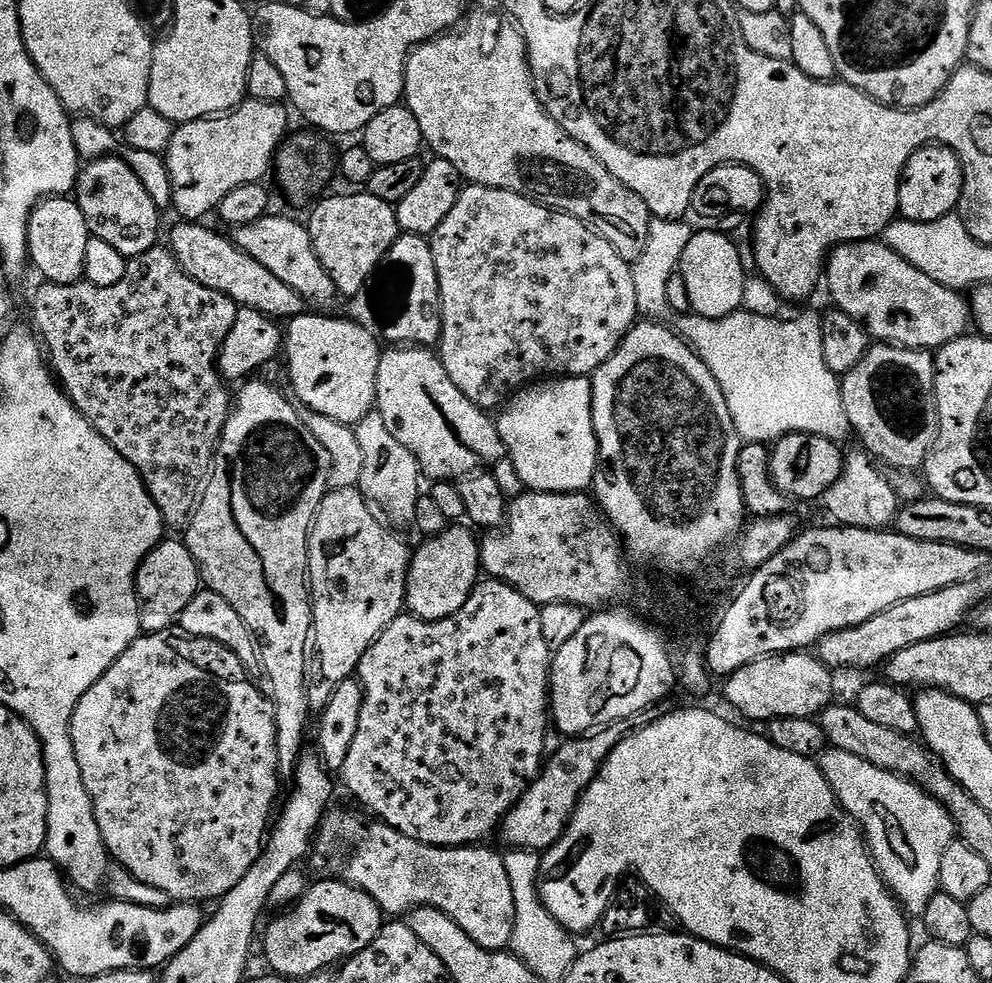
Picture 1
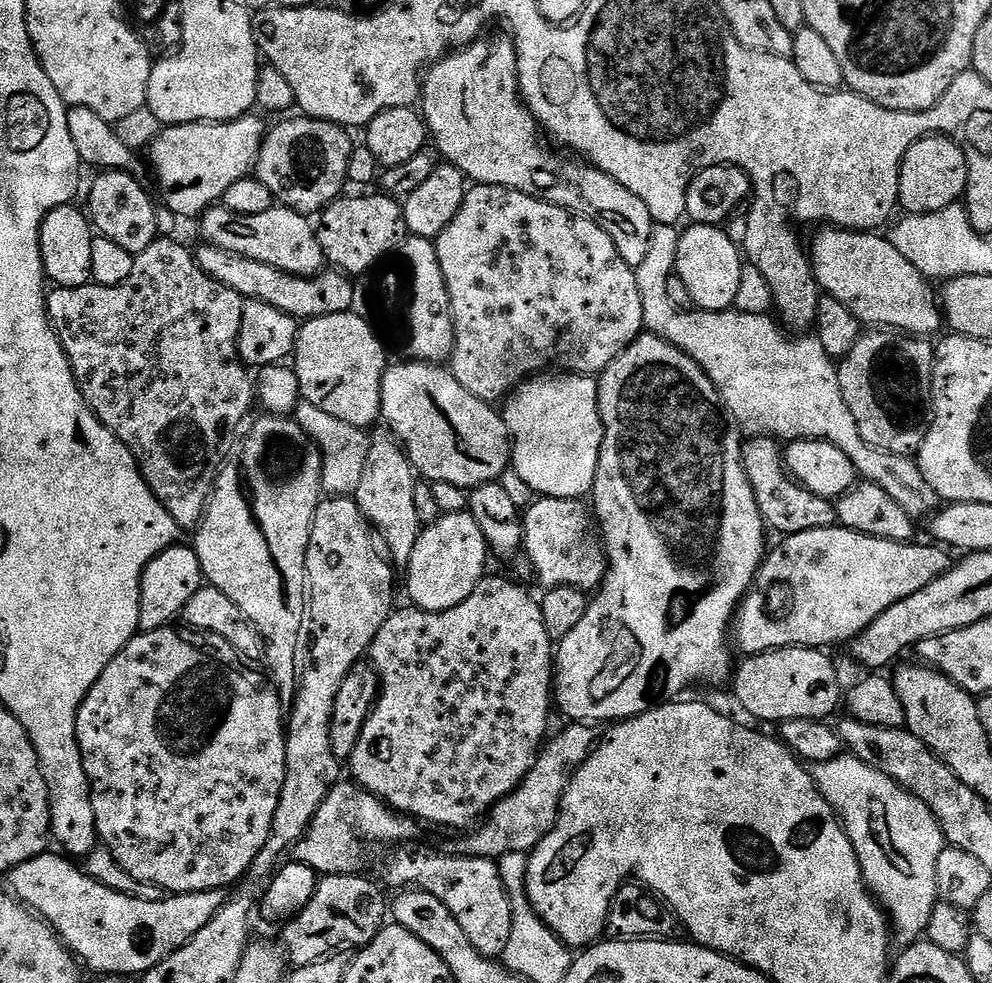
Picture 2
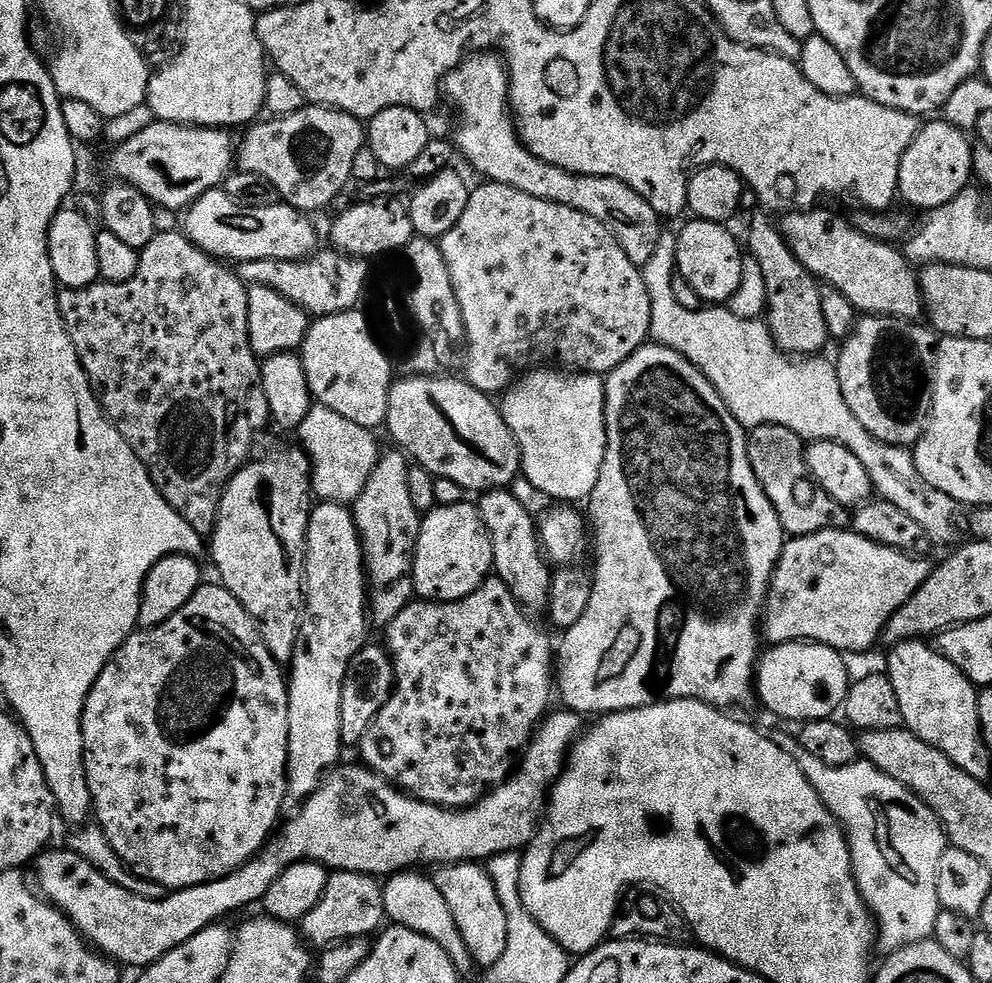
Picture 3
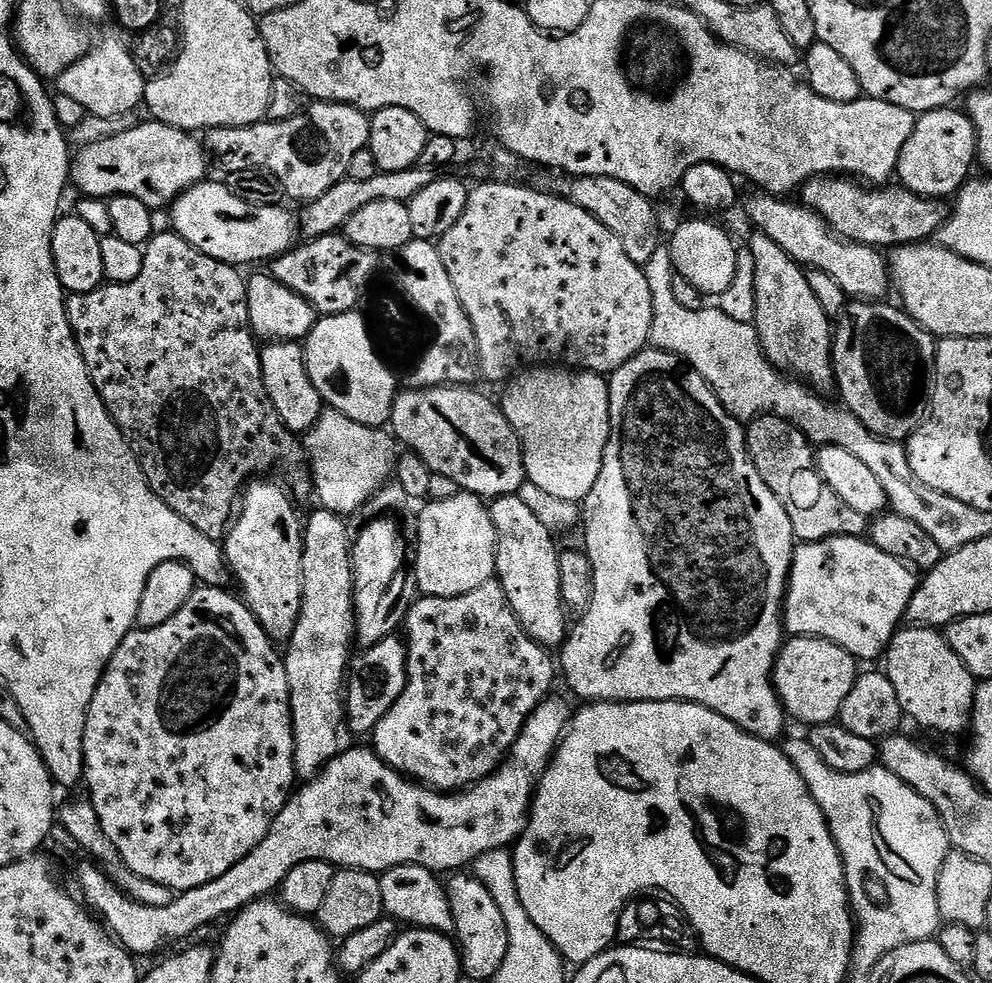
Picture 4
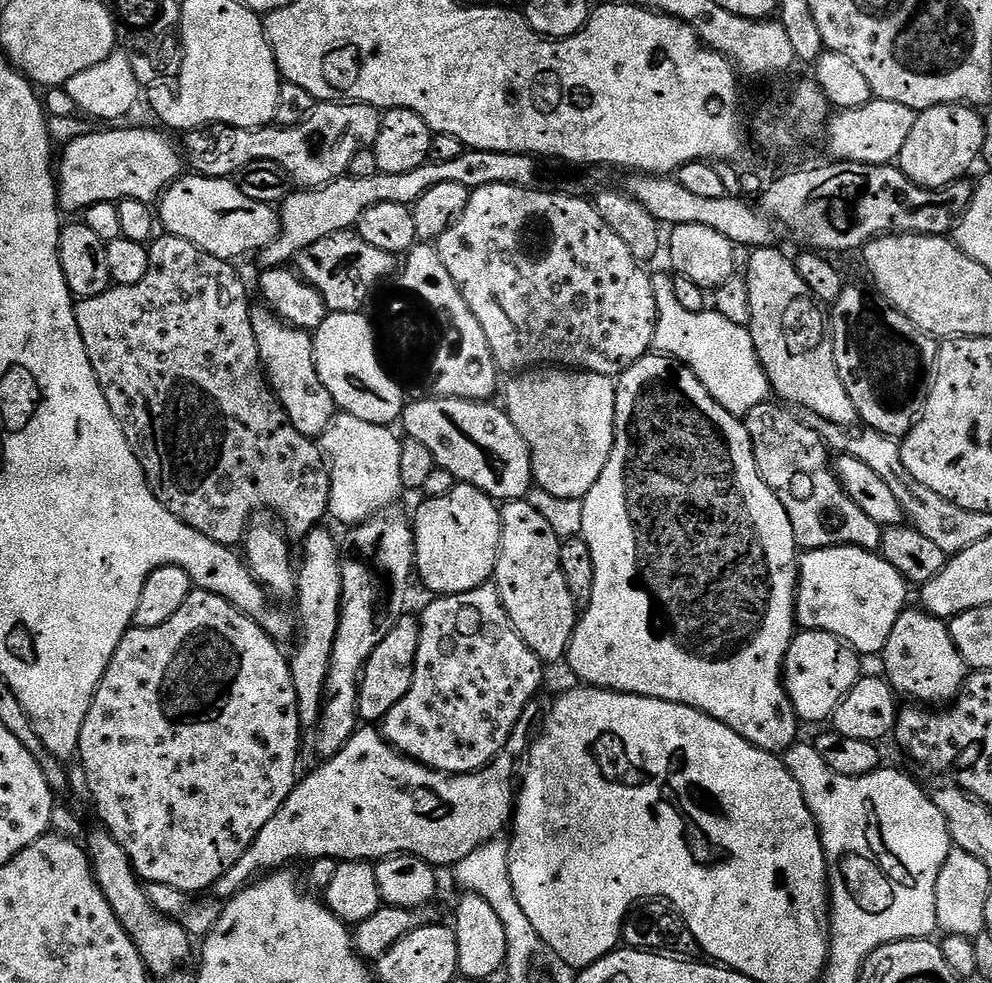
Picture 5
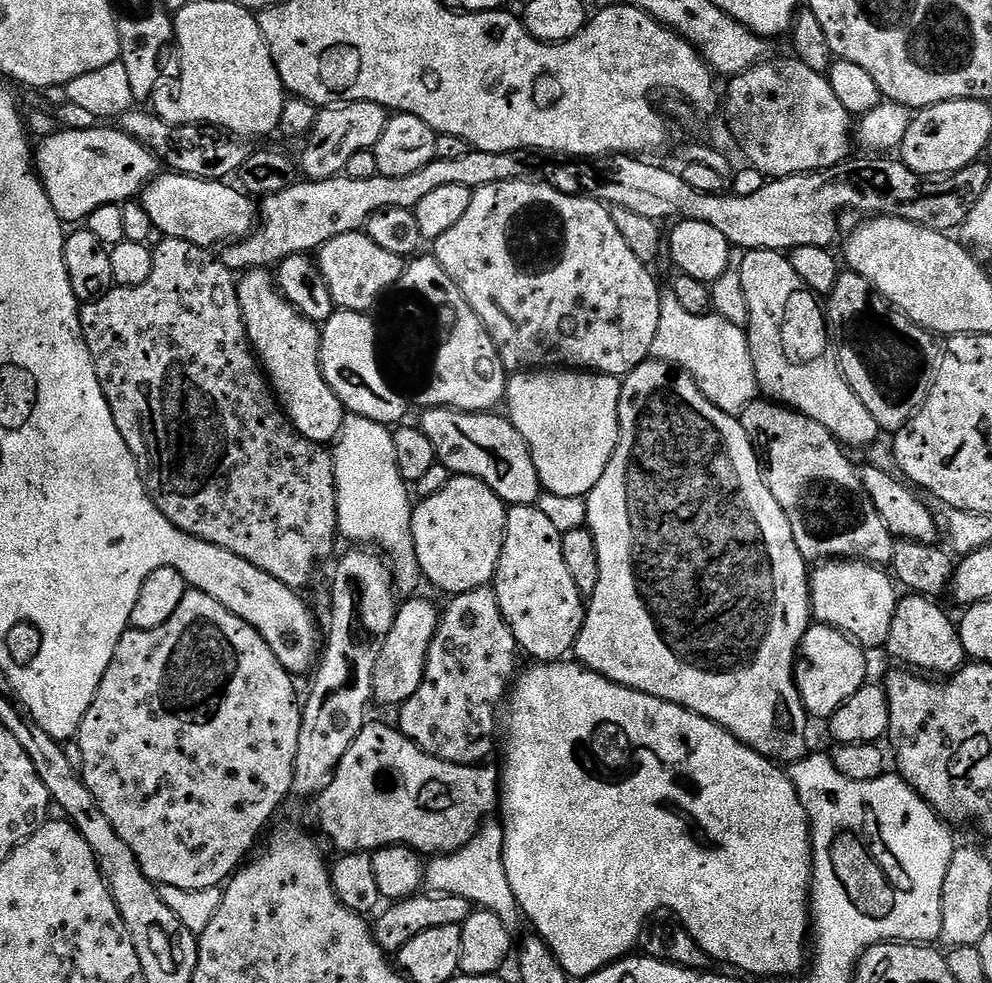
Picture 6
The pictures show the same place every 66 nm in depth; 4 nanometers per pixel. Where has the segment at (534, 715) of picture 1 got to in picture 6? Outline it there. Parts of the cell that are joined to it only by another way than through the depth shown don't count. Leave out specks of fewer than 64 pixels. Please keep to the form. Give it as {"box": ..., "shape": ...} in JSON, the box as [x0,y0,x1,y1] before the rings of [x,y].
{"box":[398,587,518,765],"shape":[[[495,587],[475,588],[453,595],[449,600],[452,601],[448,605],[443,605],[434,642],[430,642],[422,686],[414,690],[405,704],[399,705],[398,727],[403,736],[426,750],[426,754],[455,764],[479,765],[487,761],[484,759],[496,744],[496,707],[504,695],[509,695],[510,685],[517,675],[518,649],[510,626],[506,626],[506,618],[502,618]]]}

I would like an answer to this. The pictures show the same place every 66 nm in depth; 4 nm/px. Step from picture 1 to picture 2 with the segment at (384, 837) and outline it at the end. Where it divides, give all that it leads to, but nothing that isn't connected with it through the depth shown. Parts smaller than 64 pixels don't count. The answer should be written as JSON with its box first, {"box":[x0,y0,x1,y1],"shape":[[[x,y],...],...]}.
{"box":[383,846,512,957],"shape":[[[400,846],[393,851],[396,853],[389,858],[388,865],[384,868],[385,881],[383,880],[383,883],[389,889],[392,887],[396,888],[395,890],[404,890],[409,886],[415,886],[421,892],[434,894],[434,898],[439,898],[446,906],[446,910],[450,910],[450,914],[454,914],[458,926],[462,926],[462,930],[466,930],[470,942],[474,942],[474,946],[483,956],[503,957],[506,950],[506,942],[510,942],[512,911],[510,910],[508,895],[502,886],[499,863],[495,860],[487,860],[481,856],[461,856],[459,854],[447,856],[446,853],[435,852],[432,848],[408,847],[412,846]]]}

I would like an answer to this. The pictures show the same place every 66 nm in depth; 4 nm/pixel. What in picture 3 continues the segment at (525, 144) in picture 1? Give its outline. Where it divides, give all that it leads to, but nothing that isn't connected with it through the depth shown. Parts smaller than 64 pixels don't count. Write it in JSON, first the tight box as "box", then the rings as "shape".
{"box":[443,50,662,266],"shape":[[[492,50],[469,55],[461,60],[460,65],[453,72],[449,72],[444,77],[443,95],[452,103],[452,108],[456,111],[455,151],[459,155],[461,152],[468,159],[469,166],[478,175],[484,176],[480,178],[485,181],[505,184],[514,190],[522,190],[522,194],[530,194],[534,198],[542,198],[546,202],[565,204],[574,210],[582,210],[582,214],[590,214],[590,218],[598,218],[598,222],[602,222],[602,226],[606,226],[606,230],[610,230],[610,234],[614,234],[618,246],[622,246],[622,250],[626,250],[626,258],[630,258],[630,262],[641,266],[650,262],[650,257],[658,246],[662,231],[662,225],[660,225],[662,217],[650,206],[650,202],[646,202],[646,198],[642,198],[637,192],[630,190],[630,186],[609,176],[575,176],[572,172],[539,160],[529,148],[524,147],[519,134],[516,133],[516,125],[508,107],[508,86],[508,69],[505,61]]]}

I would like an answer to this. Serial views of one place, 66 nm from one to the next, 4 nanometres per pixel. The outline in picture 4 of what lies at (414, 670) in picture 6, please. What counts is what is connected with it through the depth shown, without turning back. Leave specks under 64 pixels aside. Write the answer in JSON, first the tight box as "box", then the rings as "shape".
{"box":[346,635,408,737],"shape":[[[399,635],[382,638],[374,646],[357,651],[346,673],[346,728],[356,736],[367,737],[386,718],[390,706],[398,702],[408,681],[408,646]]]}

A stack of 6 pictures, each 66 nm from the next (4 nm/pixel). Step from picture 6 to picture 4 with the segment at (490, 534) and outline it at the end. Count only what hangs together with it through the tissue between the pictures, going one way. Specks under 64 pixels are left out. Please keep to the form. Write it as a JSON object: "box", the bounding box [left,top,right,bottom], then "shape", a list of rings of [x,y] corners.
{"box":[414,490,496,598],"shape":[[[461,490],[454,498],[446,498],[446,502],[438,502],[437,500],[425,503],[424,509],[418,512],[416,521],[416,542],[414,545],[414,584],[421,589],[419,590],[425,596],[437,596],[438,598],[454,598],[462,594],[470,594],[470,590],[478,590],[478,586],[482,586],[482,582],[493,579],[496,574],[496,531],[494,530],[494,522],[488,513],[489,505],[485,503],[481,497],[476,496],[473,492],[465,492]]]}

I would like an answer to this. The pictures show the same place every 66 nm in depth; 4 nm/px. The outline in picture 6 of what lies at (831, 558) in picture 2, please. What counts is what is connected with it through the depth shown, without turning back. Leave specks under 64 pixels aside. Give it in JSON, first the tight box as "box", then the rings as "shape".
{"box":[808,560,898,649],"shape":[[[830,560],[820,562],[811,569],[808,596],[812,600],[812,615],[815,623],[829,624],[840,632],[851,636],[861,648],[883,649],[888,643],[890,626],[894,622],[896,605],[898,603],[897,585],[893,577],[883,567],[874,564],[865,564],[862,560]]]}

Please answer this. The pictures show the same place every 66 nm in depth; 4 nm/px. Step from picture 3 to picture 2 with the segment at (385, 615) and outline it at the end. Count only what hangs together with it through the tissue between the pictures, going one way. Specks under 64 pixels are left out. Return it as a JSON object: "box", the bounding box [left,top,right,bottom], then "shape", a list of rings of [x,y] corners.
{"box":[354,439,422,566],"shape":[[[373,439],[369,443],[362,482],[358,482],[354,499],[386,552],[388,547],[387,555],[391,563],[406,566],[410,562],[410,554],[414,554],[414,546],[422,531],[418,510],[414,510],[414,486],[418,476],[399,443],[395,439],[387,439]]]}

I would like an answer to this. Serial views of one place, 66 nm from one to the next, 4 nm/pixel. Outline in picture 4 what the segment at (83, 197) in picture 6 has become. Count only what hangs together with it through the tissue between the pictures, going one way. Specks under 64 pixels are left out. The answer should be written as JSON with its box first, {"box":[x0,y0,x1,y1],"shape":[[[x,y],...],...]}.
{"box":[70,119,210,210],"shape":[[[149,119],[147,123],[139,122],[132,130],[127,130],[126,134],[79,149],[70,164],[70,180],[74,188],[76,184],[77,190],[84,196],[138,198],[138,202],[142,202],[147,208],[159,210],[167,209],[183,192],[201,183],[207,177],[204,175],[208,172],[208,164],[210,165],[210,156],[203,143],[193,133],[185,132],[183,128],[162,124],[154,119]]]}

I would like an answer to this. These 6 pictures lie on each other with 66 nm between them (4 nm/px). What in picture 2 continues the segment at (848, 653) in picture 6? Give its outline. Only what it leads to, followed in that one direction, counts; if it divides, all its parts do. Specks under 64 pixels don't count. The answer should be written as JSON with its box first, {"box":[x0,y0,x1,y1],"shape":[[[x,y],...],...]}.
{"box":[734,648,842,722],"shape":[[[774,648],[771,652],[760,652],[756,656],[750,656],[741,659],[741,664],[739,661],[738,667],[734,672],[734,684],[736,680],[736,700],[753,716],[756,720],[776,720],[775,722],[783,722],[786,720],[797,720],[798,718],[806,718],[807,720],[823,720],[827,721],[829,719],[828,715],[835,710],[836,707],[841,707],[842,704],[842,688],[840,692],[840,676],[836,673],[836,664],[834,661],[828,657],[829,653],[827,651],[818,648]]]}

